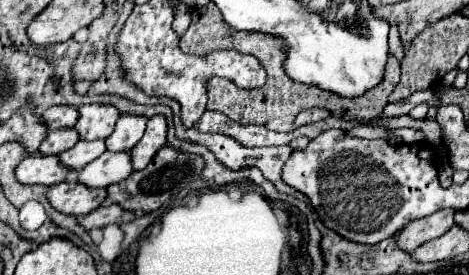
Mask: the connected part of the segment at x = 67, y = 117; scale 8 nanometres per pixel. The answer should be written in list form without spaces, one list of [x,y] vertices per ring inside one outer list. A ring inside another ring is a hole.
[[[52,107],[40,115],[40,121],[44,121],[44,125],[48,125],[48,129],[74,127],[78,121],[78,109],[74,109],[74,107]]]

